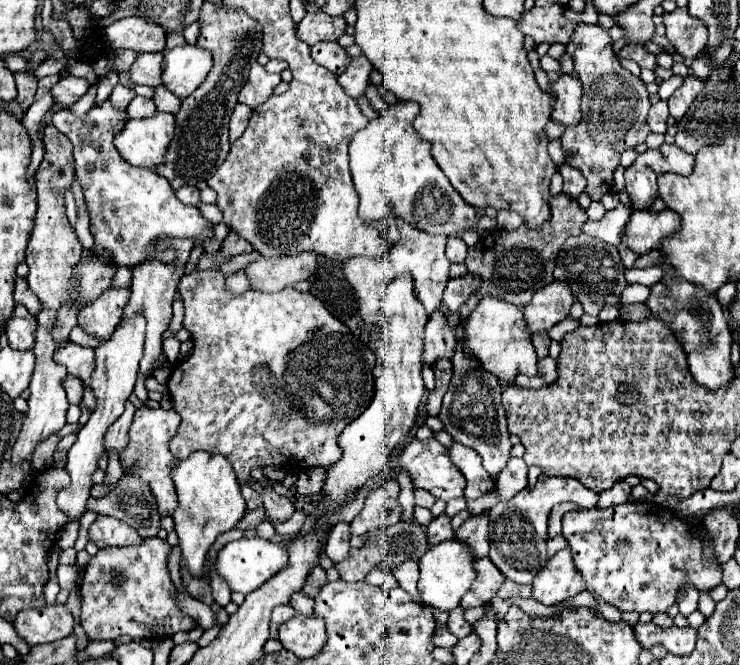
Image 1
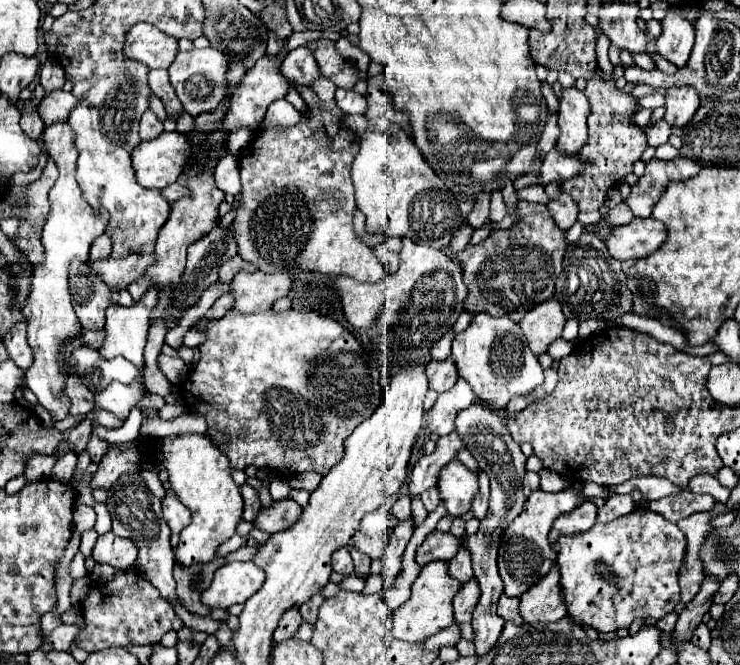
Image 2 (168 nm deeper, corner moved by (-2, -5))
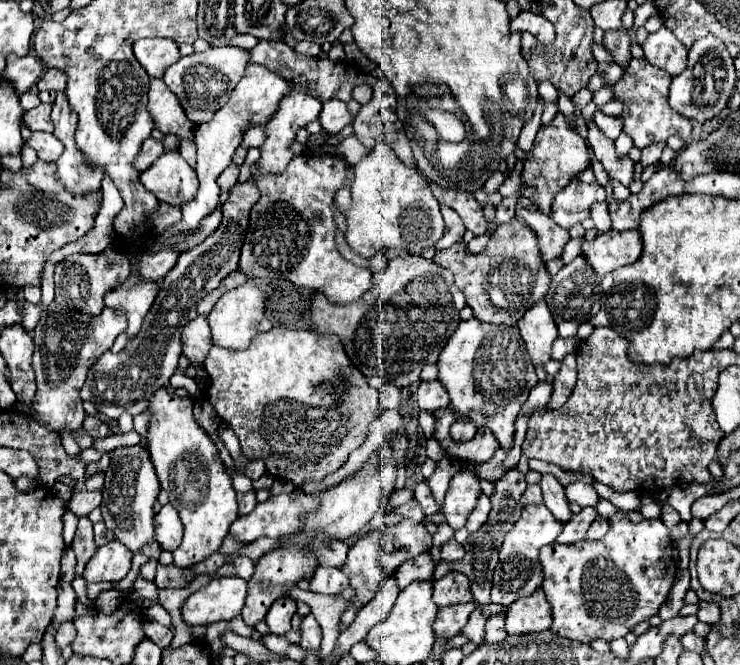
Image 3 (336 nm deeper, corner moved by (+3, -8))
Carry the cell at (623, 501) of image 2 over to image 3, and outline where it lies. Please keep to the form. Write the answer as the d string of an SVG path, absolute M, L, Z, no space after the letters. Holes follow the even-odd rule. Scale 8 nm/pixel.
M598 516L594 522L592 522L592 526L590 526L590 530L586 532L586 536L584 536L584 540L598 540L598 538L602 538L604 534L608 532L608 520L604 518L604 516Z

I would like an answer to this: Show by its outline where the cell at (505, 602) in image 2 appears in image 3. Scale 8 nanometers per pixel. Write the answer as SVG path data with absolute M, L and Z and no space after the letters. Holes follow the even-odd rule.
M504 614L496 616L494 620L488 620L486 624L486 634L484 634L484 642L502 642L506 638L506 630L504 630Z

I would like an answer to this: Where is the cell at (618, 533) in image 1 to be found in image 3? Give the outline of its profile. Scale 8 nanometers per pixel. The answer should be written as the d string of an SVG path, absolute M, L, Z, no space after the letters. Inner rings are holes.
M618 510L610 520L610 530L602 540L578 544L548 544L540 552L540 564L544 572L542 590L552 608L552 628L556 636L566 640L590 642L596 638L614 640L626 636L638 622L650 620L658 614L660 606L668 598L668 592L674 584L676 566L672 562L672 540L670 530L660 522L660 518L644 518L640 512L622 512Z

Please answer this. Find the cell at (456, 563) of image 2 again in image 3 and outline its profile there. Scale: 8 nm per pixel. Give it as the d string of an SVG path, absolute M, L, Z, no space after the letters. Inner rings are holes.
M448 572L442 580L434 584L434 604L438 604L438 608L466 602L472 602L472 592L470 592L470 580L464 574Z

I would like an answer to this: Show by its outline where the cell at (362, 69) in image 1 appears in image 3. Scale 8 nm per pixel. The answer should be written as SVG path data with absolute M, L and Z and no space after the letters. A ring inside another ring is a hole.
M328 100L322 104L322 112L318 116L318 122L320 122L324 134L328 134L328 136L338 134L346 126L348 120L350 120L350 114L348 114L348 108L344 102Z

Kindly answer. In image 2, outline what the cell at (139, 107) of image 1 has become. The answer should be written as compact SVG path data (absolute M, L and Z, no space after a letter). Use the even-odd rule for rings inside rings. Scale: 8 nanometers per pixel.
M147 109L147 113L143 113L141 117L141 127L139 127L139 135L141 139L153 139L163 131L163 121L157 119L157 115Z

